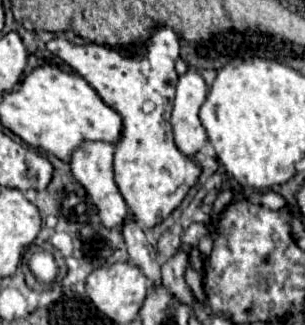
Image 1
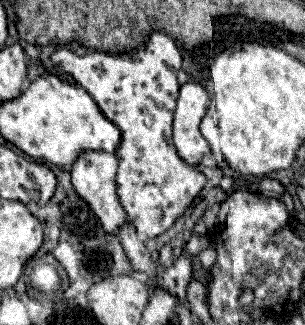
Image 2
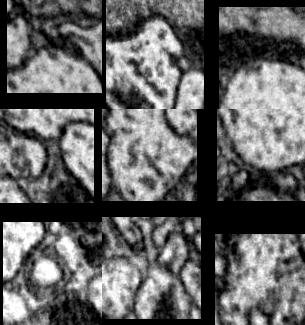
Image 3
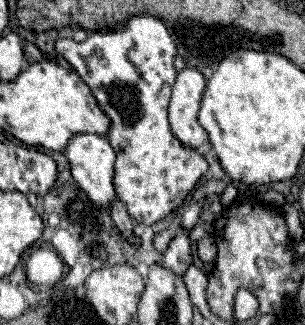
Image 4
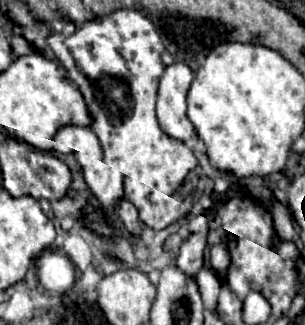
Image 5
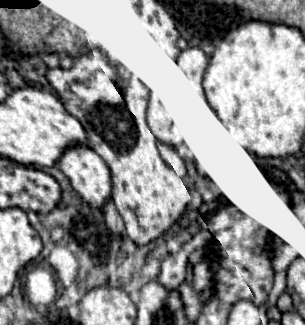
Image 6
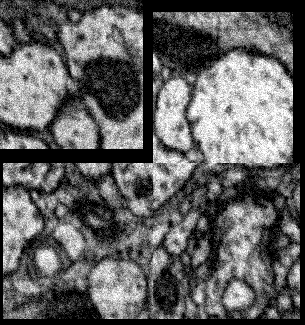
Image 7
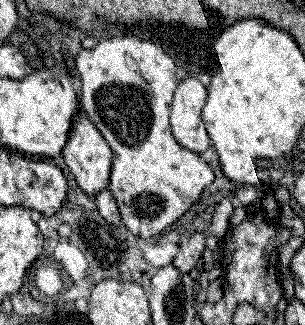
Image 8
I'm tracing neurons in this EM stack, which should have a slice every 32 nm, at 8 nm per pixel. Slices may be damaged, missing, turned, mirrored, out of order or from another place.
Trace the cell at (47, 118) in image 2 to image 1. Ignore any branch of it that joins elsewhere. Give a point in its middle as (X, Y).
(53, 110)

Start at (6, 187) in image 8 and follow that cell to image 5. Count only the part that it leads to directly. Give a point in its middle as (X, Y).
(26, 171)

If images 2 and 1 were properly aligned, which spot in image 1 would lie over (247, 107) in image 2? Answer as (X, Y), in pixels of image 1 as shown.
(249, 119)

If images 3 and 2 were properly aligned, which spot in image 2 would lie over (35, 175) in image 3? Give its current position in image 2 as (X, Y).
(46, 201)

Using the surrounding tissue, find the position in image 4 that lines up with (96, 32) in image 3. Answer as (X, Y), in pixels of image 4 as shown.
(90, 48)

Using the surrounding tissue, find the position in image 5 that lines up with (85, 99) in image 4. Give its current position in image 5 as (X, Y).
(73, 94)

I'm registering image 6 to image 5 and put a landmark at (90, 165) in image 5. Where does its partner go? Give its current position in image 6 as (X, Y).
(77, 177)

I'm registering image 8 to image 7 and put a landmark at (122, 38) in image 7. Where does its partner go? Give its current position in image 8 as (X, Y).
(135, 66)

